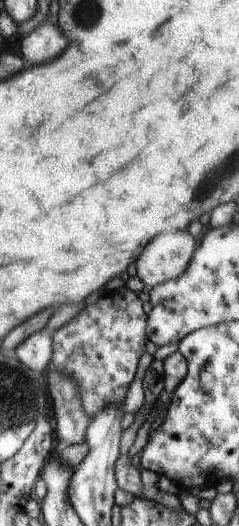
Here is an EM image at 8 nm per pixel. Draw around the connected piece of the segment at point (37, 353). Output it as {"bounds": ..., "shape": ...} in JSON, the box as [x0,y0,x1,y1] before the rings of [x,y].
{"bounds":[16,329,53,372],"shape":[[[44,329],[16,347],[16,357],[35,372],[46,372],[53,356],[53,337]]]}

